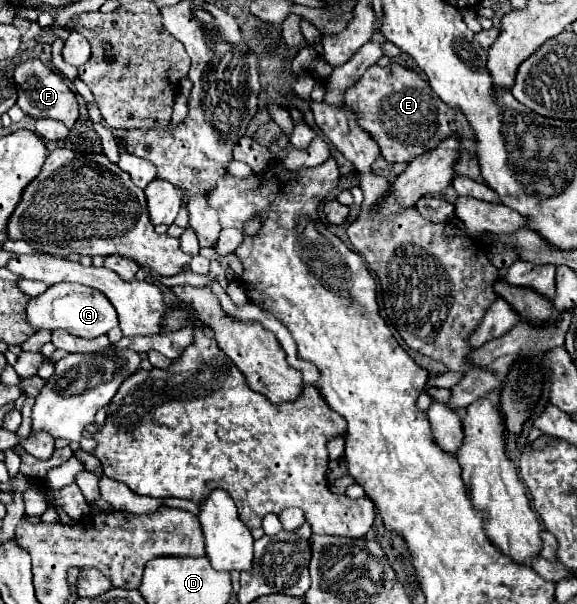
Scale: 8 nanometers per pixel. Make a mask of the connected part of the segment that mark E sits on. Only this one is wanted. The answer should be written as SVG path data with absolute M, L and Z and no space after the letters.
M389 63L387 67L371 65L365 75L345 91L343 107L351 109L357 117L357 123L371 133L371 137L381 147L385 161L393 163L411 163L423 151L435 149L437 143L451 135L459 133L463 137L463 153L455 165L459 175L469 175L471 179L485 183L479 171L477 159L477 141L473 139L473 129L465 113L457 107L449 107L441 97L433 93L429 83L421 79L413 69L405 69L399 63Z

